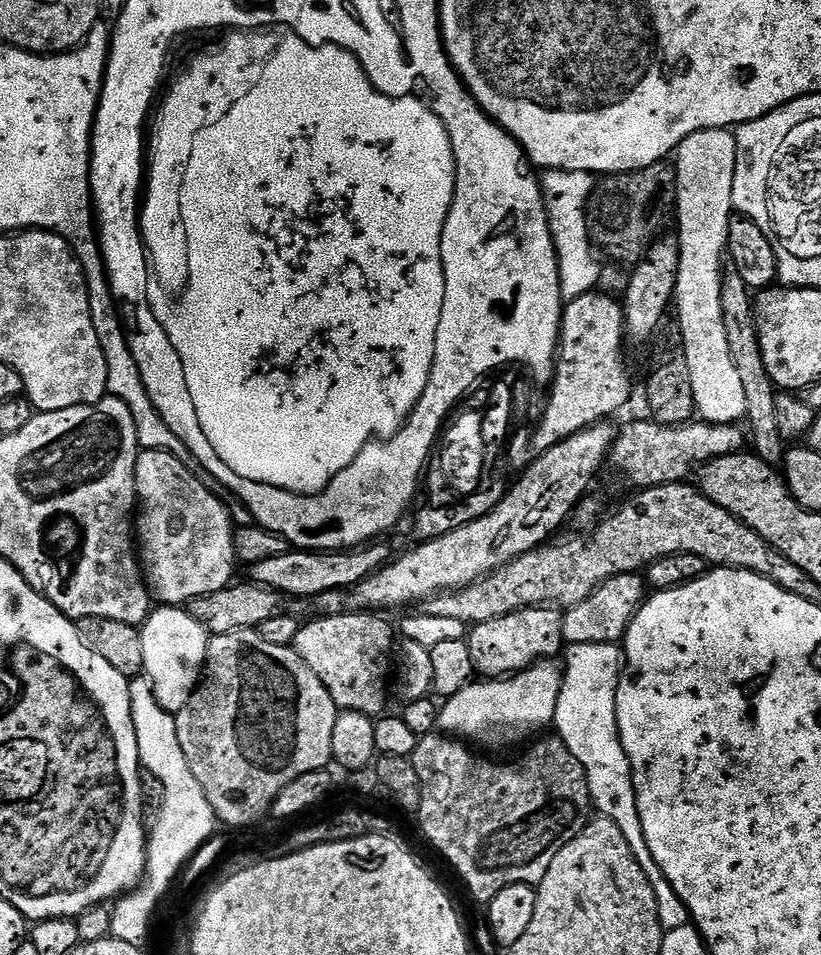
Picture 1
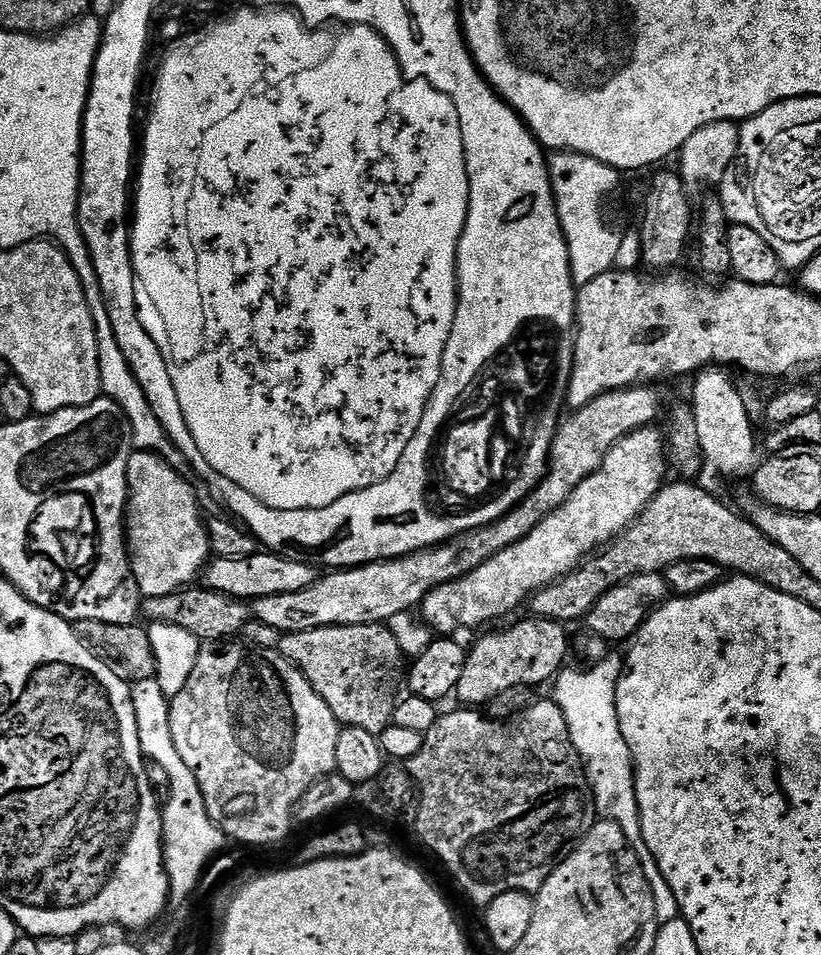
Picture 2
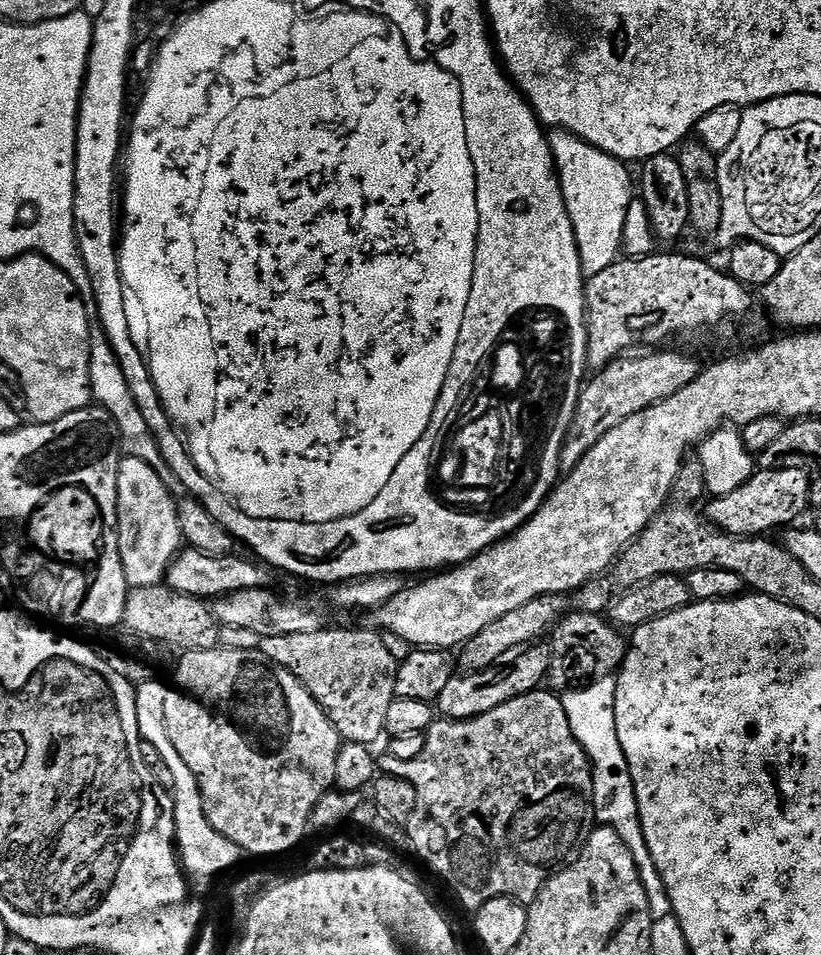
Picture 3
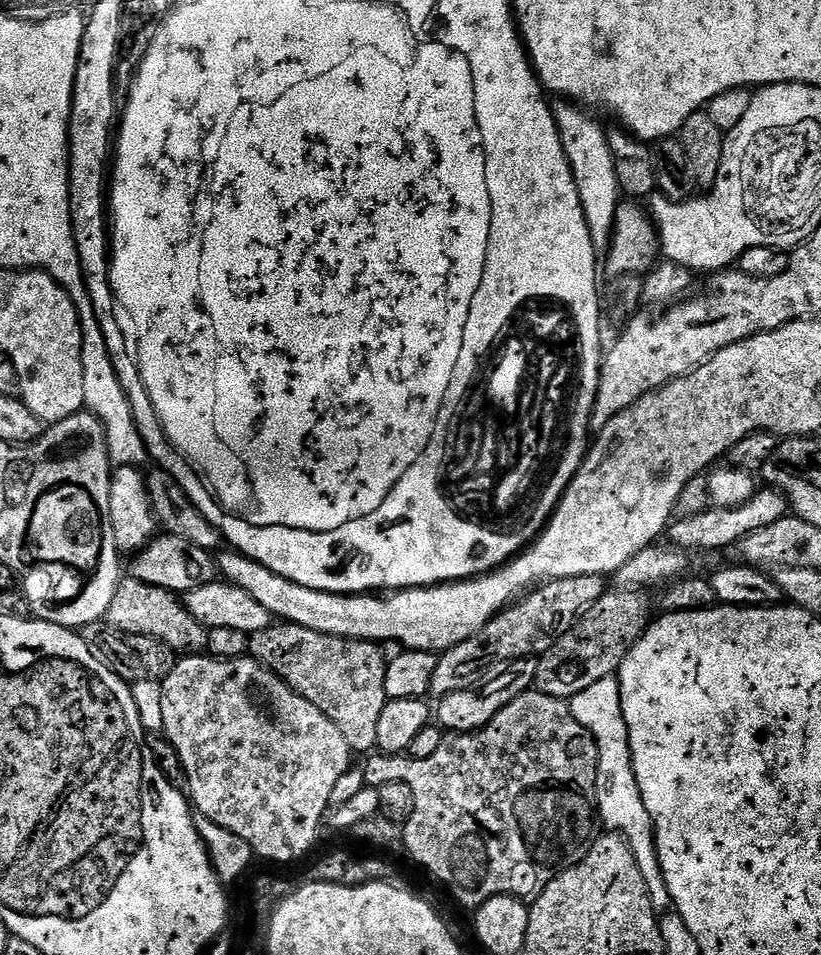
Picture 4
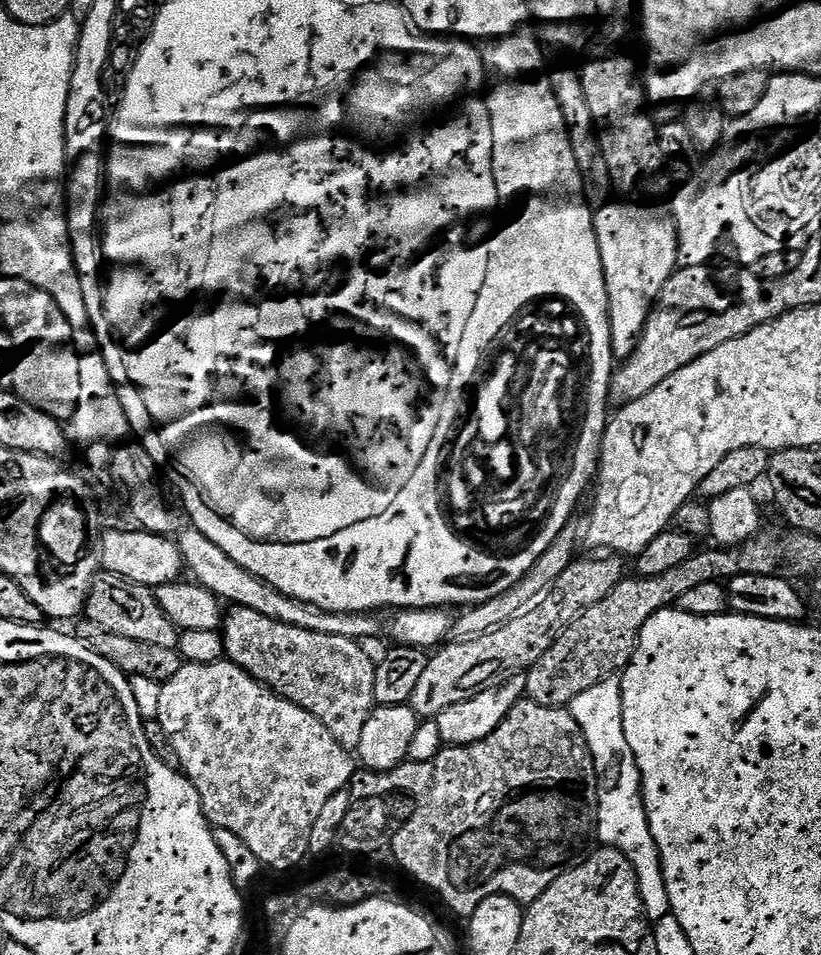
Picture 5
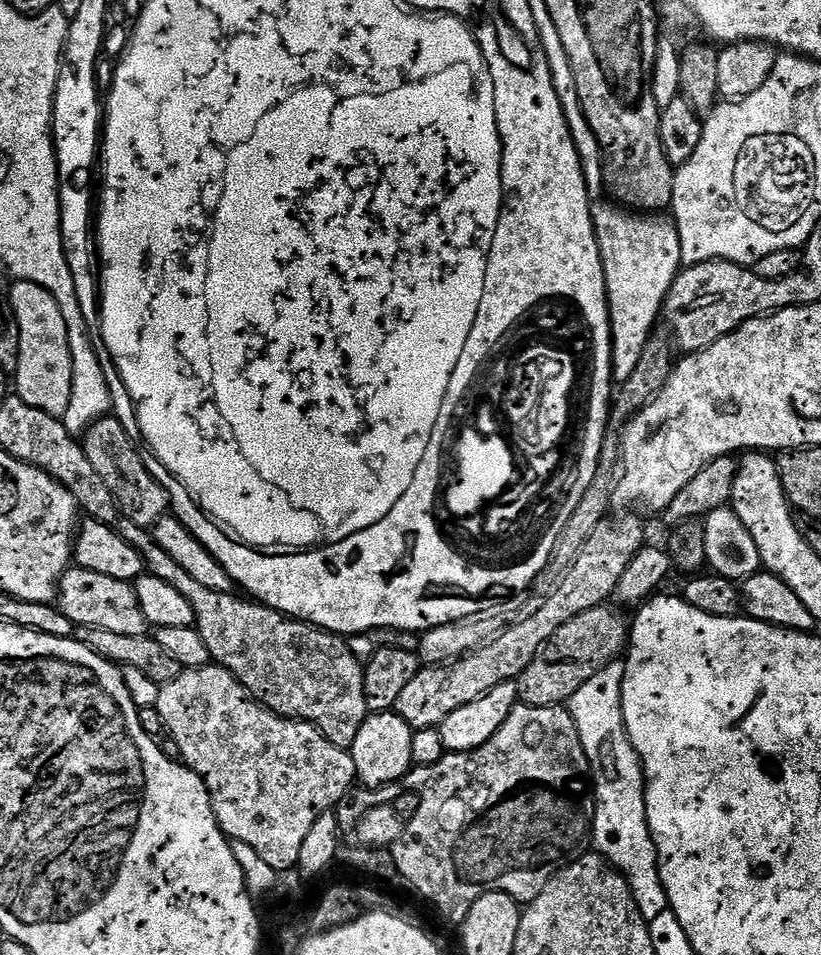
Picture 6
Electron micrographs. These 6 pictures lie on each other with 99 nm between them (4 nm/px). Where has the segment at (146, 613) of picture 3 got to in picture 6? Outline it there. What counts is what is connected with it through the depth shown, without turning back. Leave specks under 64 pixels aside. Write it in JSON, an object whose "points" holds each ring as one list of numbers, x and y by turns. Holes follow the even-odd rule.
{"points":[[79,566,69,567,60,580,58,607,72,624,80,628,101,628,131,636,145,635,150,628,146,614,142,614,135,587,129,581,106,578,106,574,94,574,94,570]]}

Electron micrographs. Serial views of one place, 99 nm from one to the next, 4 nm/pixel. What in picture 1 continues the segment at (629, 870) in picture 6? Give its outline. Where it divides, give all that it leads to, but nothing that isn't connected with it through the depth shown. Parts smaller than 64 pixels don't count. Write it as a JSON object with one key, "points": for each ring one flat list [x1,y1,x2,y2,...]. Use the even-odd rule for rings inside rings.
{"points":[[573,644,567,649,567,656,568,661,562,667,555,731,570,750,570,754,574,754,574,758,578,758,578,762,584,767,593,809,603,819,614,822,618,830,622,830,626,842,630,842,630,850,634,850,634,858,638,858,638,866,642,866,646,878,650,878,650,886,654,886,654,894,658,898,660,925,665,932,678,930,690,923,688,908,662,874,658,862,654,862,650,846,646,846,646,834,642,830,634,794,632,767,620,741,616,691,622,671,621,649,615,644]]}

